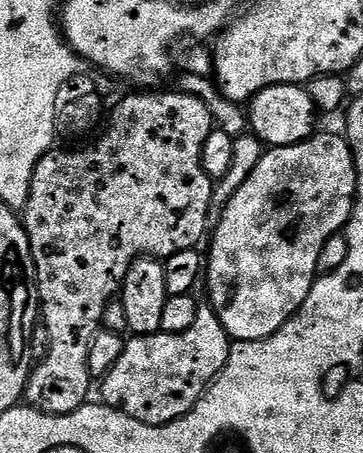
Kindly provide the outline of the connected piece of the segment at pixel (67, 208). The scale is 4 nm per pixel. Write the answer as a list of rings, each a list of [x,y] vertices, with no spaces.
[[[132,91],[136,93],[132,93],[129,97],[124,97],[120,102],[117,103],[116,106],[112,109],[112,114],[110,112],[106,117],[106,124],[103,126],[104,134],[101,135],[100,138],[97,139],[93,145],[88,145],[85,149],[60,149],[61,147],[53,147],[49,149],[48,154],[43,157],[42,160],[38,163],[38,167],[34,167],[34,175],[32,176],[32,182],[30,183],[30,195],[28,196],[28,202],[24,204],[22,210],[22,220],[24,222],[24,230],[26,231],[26,235],[30,239],[30,251],[32,252],[32,262],[36,265],[36,291],[38,294],[38,309],[42,314],[42,325],[45,325],[48,328],[48,354],[45,355],[44,358],[41,359],[40,362],[35,362],[34,368],[29,372],[28,375],[28,385],[24,389],[23,400],[27,402],[27,404],[31,405],[33,409],[37,409],[38,411],[42,411],[43,413],[49,413],[50,415],[66,415],[70,411],[74,411],[78,407],[82,407],[89,400],[88,397],[88,388],[91,385],[94,385],[94,379],[88,373],[88,356],[90,355],[90,343],[96,338],[97,333],[101,332],[102,323],[103,323],[103,312],[106,310],[106,305],[110,303],[112,298],[115,298],[117,294],[120,292],[120,287],[123,282],[124,276],[126,275],[126,271],[130,271],[130,267],[132,266],[132,262],[136,260],[137,257],[154,257],[157,259],[163,259],[169,257],[170,255],[174,255],[178,251],[186,251],[187,249],[197,248],[201,243],[200,240],[205,240],[206,234],[210,229],[210,222],[208,219],[208,212],[210,211],[210,203],[212,202],[212,190],[214,188],[214,182],[211,177],[206,175],[206,171],[202,167],[202,143],[206,143],[206,135],[210,135],[214,128],[214,122],[212,120],[212,115],[210,111],[207,109],[206,103],[202,101],[202,99],[195,97],[192,94],[182,93],[179,91],[171,91],[172,93],[156,93],[160,91]]]

